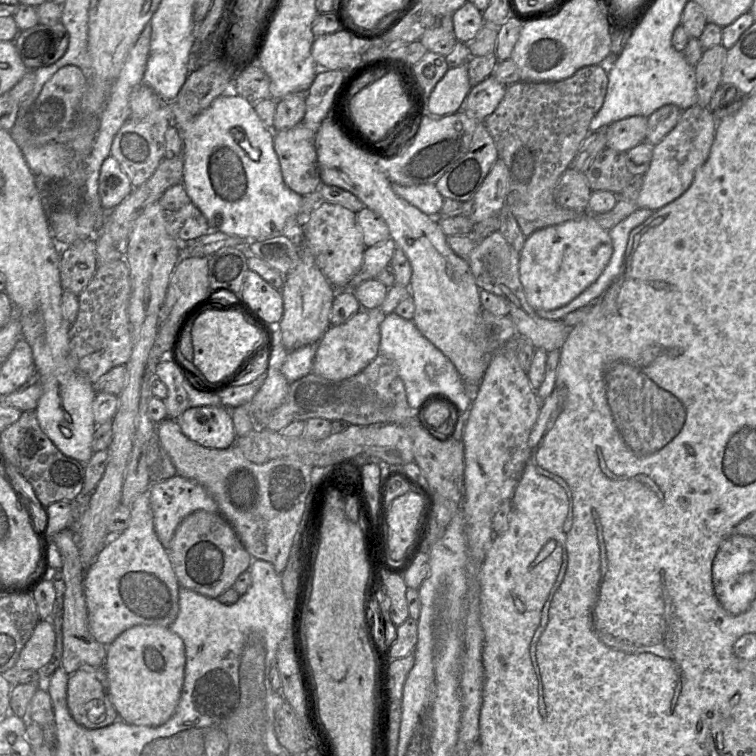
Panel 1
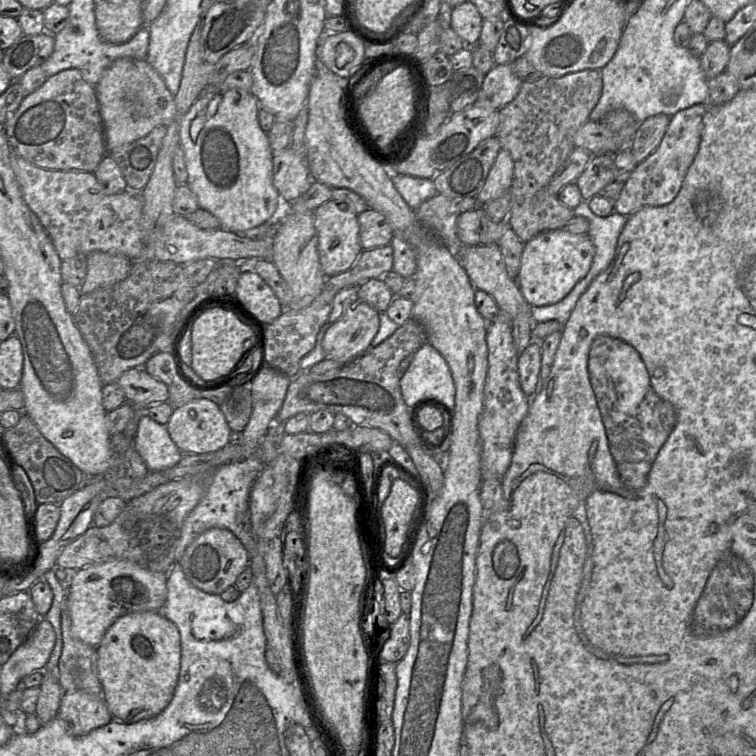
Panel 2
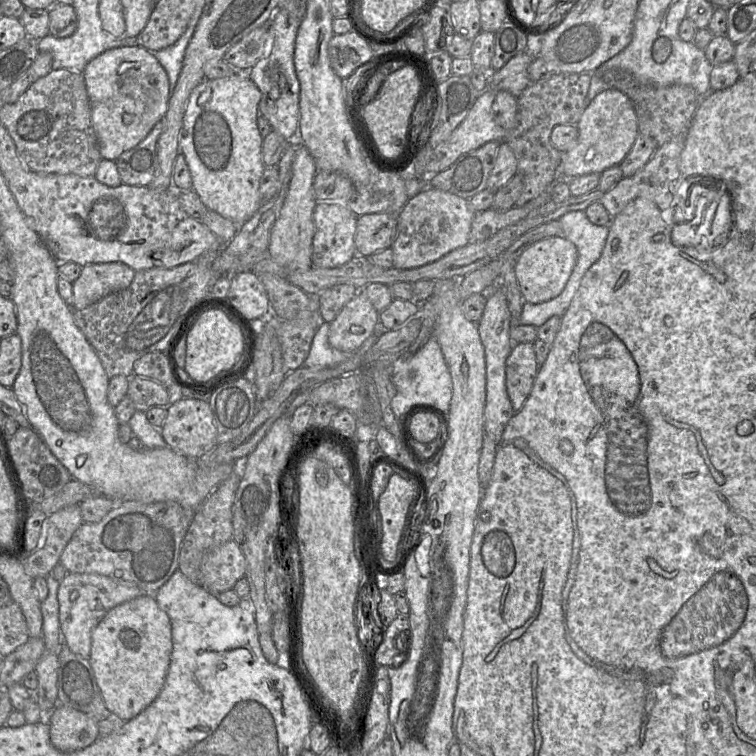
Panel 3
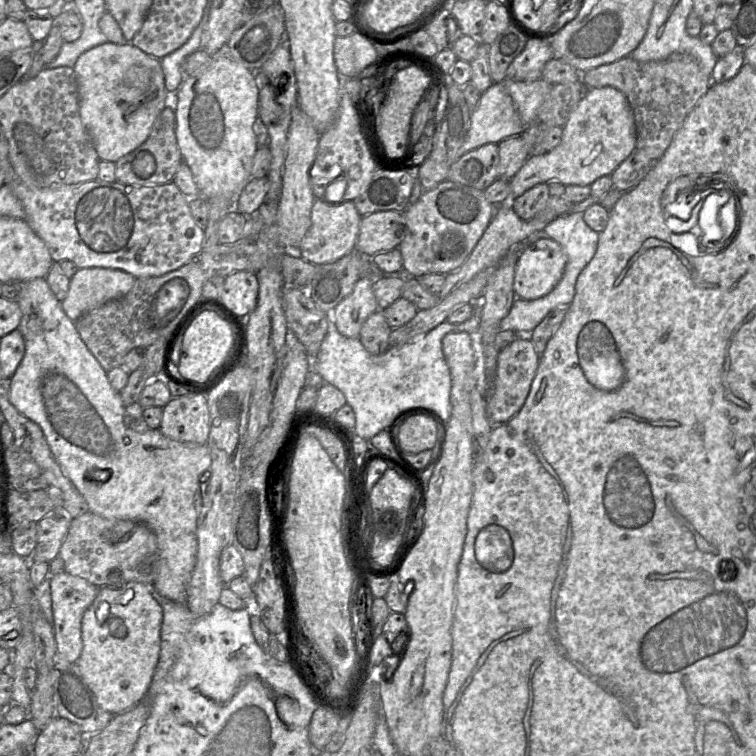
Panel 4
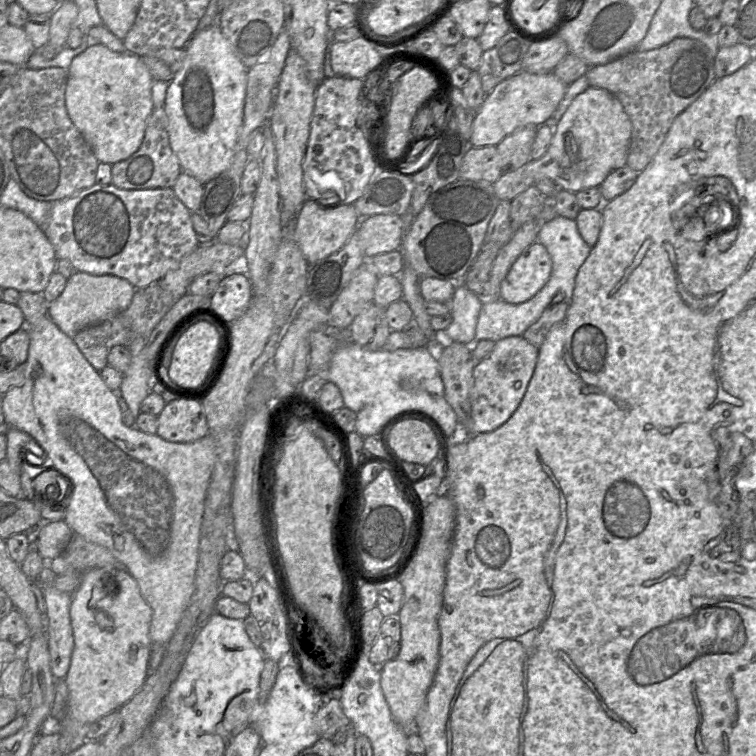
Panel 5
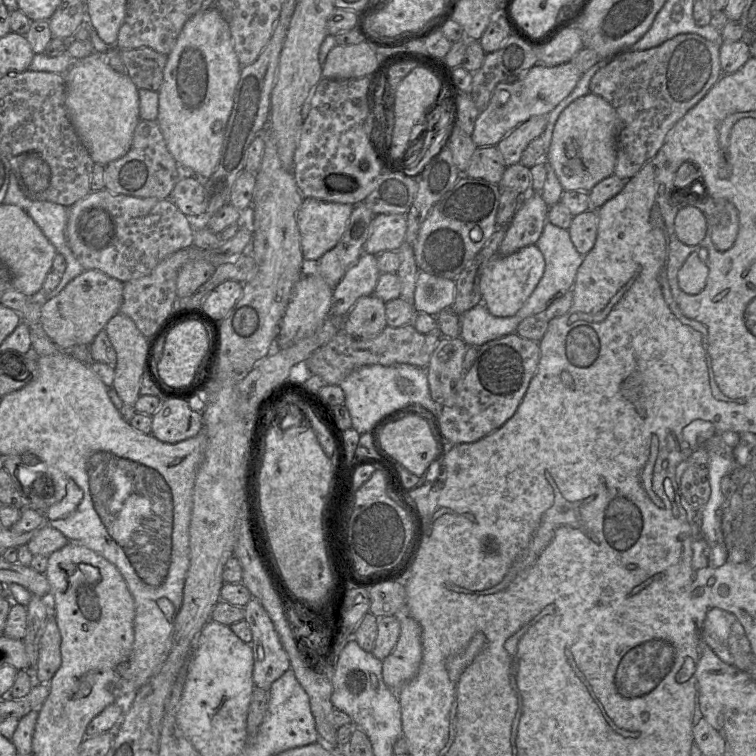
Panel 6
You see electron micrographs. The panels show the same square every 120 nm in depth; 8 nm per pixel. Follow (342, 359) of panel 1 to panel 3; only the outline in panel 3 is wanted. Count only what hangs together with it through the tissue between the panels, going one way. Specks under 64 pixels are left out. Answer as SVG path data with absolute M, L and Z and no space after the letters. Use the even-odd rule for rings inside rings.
M363 291L350 300L330 323L328 341L329 344L344 353L354 353L359 350L365 341L373 335L378 337L379 332L388 331L380 328L379 312L369 301Z

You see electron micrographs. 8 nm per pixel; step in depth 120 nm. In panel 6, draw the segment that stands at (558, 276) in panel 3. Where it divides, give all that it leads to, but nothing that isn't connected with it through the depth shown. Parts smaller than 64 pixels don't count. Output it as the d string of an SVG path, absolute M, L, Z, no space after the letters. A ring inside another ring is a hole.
M536 245L526 246L508 256L497 256L483 268L479 287L482 304L496 317L514 316L529 299L545 271L545 259Z

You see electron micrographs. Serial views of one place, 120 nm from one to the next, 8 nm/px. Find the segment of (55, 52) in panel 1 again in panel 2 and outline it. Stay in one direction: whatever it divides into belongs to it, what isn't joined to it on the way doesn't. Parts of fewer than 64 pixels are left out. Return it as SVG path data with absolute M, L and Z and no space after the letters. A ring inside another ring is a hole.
M46 31L37 35L23 34L4 50L3 66L12 80L18 80L27 70L42 65L53 53L55 37Z

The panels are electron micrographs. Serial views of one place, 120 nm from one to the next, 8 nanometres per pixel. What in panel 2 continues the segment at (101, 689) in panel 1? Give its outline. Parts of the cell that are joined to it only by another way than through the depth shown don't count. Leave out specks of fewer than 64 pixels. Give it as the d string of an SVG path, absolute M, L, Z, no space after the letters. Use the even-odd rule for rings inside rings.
M62 691L57 717L65 722L68 733L75 737L85 736L112 719L103 696L84 691Z

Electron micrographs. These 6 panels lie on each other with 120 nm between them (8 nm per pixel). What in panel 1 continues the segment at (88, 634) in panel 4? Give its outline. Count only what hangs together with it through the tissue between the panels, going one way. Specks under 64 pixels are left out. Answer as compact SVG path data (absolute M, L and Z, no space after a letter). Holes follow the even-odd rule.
M137 625L105 646L108 692L118 718L136 726L166 723L176 710L184 682L186 655L182 639L170 628Z

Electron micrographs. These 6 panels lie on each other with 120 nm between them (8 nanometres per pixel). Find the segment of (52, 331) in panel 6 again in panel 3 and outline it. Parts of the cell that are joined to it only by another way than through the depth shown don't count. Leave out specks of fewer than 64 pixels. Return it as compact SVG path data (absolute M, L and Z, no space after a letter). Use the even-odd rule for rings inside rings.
M122 262L88 264L73 285L73 310L81 310L105 296L126 289L136 271Z

